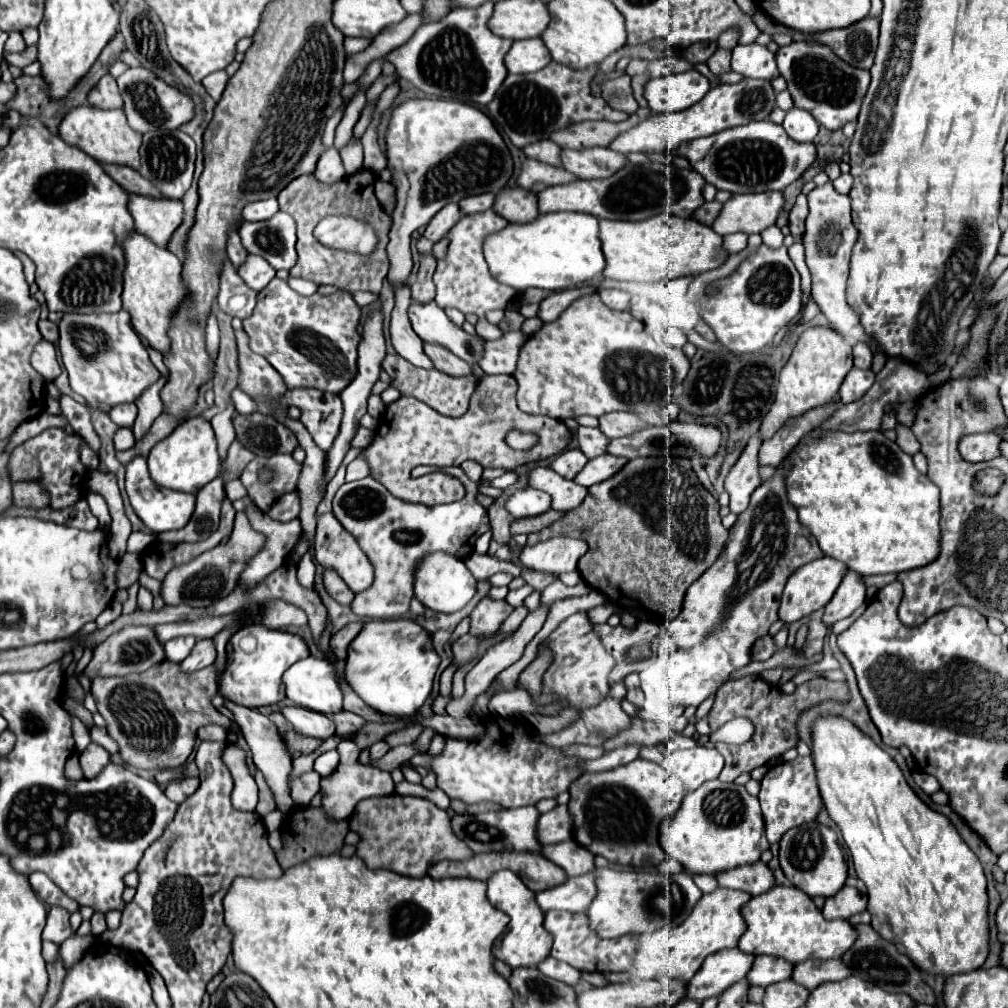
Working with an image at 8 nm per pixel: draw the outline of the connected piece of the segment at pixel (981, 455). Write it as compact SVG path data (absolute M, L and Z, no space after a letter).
M994 432L966 434L958 442L958 452L966 462L984 462L1000 456L998 444L1000 444L1000 436Z

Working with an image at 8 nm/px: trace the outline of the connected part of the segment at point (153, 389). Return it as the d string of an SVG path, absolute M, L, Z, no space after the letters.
M160 378L136 402L136 406L138 406L138 418L136 418L134 428L132 428L136 440L140 440L150 430L152 422L162 414L164 406L162 406L162 400L160 400L160 390L162 390L164 384L166 384L166 378Z

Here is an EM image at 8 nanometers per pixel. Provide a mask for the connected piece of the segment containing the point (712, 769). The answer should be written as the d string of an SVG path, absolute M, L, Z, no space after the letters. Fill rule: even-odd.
M696 746L690 750L670 752L664 758L664 766L682 780L686 790L692 792L722 772L724 758L714 748Z

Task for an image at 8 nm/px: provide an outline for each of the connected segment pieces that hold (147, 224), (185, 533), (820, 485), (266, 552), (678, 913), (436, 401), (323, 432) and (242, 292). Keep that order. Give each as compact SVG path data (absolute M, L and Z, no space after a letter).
M130 194L128 208L134 218L136 232L150 238L160 248L168 248L172 234L184 220L184 208L180 200L156 200Z
M218 476L196 494L196 510L182 530L158 534L160 542L200 542L216 528L220 518L220 504L224 498L224 480Z
M812 432L808 436L804 436L800 440L800 444L790 452L790 456L786 458L792 464L792 472L786 476L786 486L788 486L788 496L790 502L798 508L798 516L800 522L812 532L812 536L818 538L818 544L822 548L822 552L834 560L844 562L850 570L858 572L860 576L872 576L872 574L888 574L888 572L906 572L906 570L914 570L914 568L922 568L928 566L930 562L934 562L940 554L940 492L938 486L934 486L928 476L920 474L914 468L912 456L908 456L906 452L900 450L900 446L896 442L890 442L882 432L856 432L856 434L842 434L842 432L834 432L834 434L826 434L826 436L814 436Z
M248 508L246 514L248 514L250 524L254 526L254 530L258 530L262 534L266 532L266 548L250 560L248 568L240 576L242 586L254 586L260 580L264 580L270 572L274 572L276 568L280 568L284 564L284 560L292 552L292 548L302 532L302 526L300 526L300 520L286 523L270 520L258 508Z
M594 868L594 874L596 874L598 894L588 908L588 918L590 918L590 928L596 930L600 934L600 938L618 938L624 934L644 934L644 932L654 932L660 928L682 924L690 916L694 904L702 896L700 888L692 880L692 874L688 874L688 872L680 872L676 876L660 876L660 874L648 874L648 872L616 872L610 868Z
M396 354L386 356L382 362L382 368L390 376L390 384L394 388L398 388L402 396L414 396L444 416L462 416L468 410L470 396L476 388L476 378L472 374L464 376L464 378L452 378L452 376L446 376L442 372L436 372L436 370L422 370L422 368L410 366L410 362L402 360Z
M288 390L286 404L296 406L302 410L302 424L312 434L314 442L328 450L338 434L340 420L342 420L342 402L338 396L330 396L318 390Z
M224 260L220 272L220 292L218 292L220 310L244 320L252 314L254 304L256 304L256 292L252 288L246 288L246 284L242 284L242 278L238 276L230 260Z

